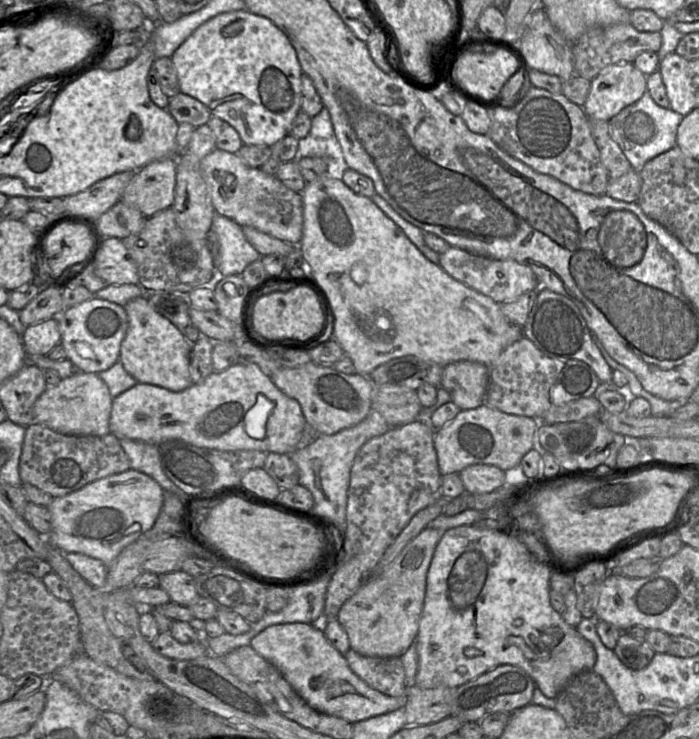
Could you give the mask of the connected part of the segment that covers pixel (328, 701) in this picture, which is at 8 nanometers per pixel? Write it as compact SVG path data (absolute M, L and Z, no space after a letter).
M288 623L267 627L250 646L276 667L295 692L314 710L356 723L405 707L406 696L387 696L366 684L349 667L344 655L335 649L318 624Z

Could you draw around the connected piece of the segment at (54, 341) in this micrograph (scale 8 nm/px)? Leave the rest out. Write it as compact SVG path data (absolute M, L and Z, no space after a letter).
M48 319L28 326L21 338L26 356L46 356L61 342L58 322L55 319Z

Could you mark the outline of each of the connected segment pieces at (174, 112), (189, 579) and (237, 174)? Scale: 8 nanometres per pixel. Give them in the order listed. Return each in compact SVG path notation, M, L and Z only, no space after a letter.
M182 92L169 98L167 110L178 124L189 123L195 128L208 124L212 117L202 102Z
M182 570L159 575L159 587L181 606L189 606L199 597L195 578Z
M218 148L200 163L203 178L217 214L241 227L251 226L263 233L298 246L303 235L302 194L286 187L275 175L246 165L235 153Z

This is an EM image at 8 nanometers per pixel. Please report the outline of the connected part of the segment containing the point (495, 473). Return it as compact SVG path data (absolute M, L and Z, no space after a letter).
M489 464L467 466L460 473L464 488L470 494L490 493L505 484L505 471Z

